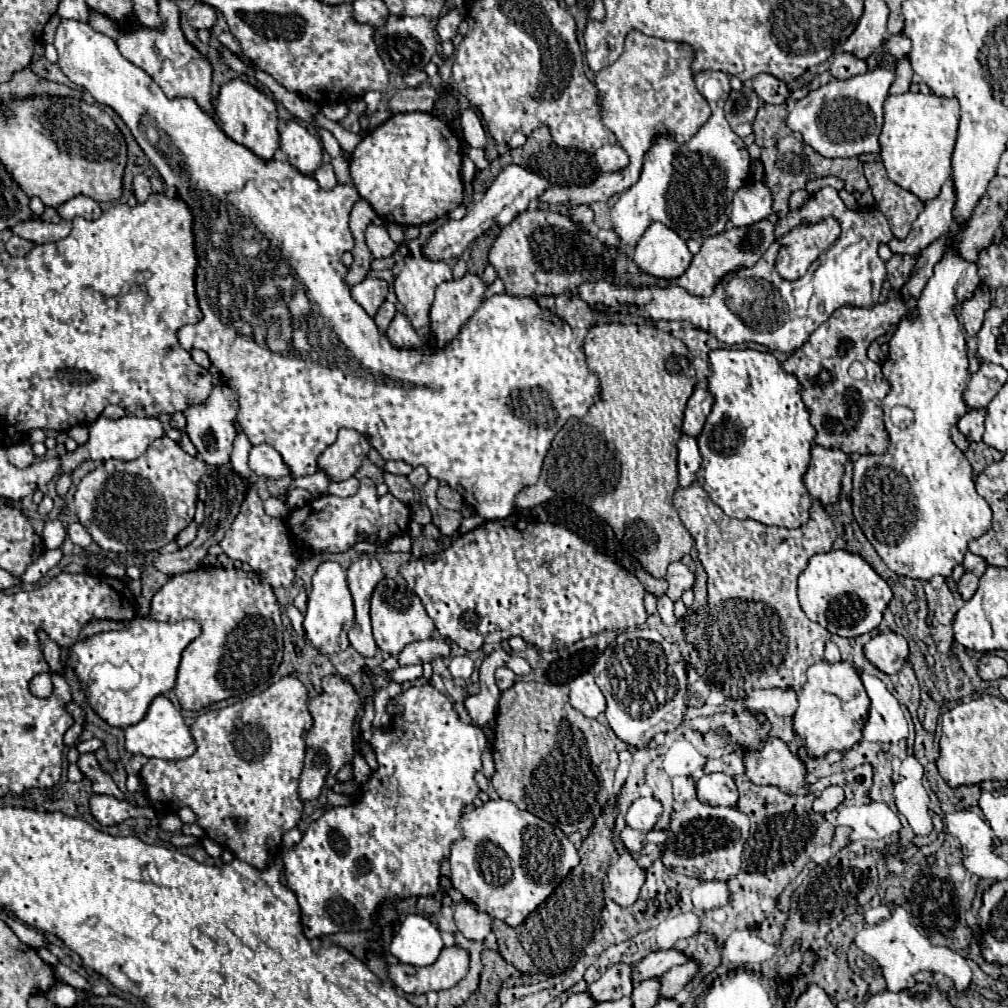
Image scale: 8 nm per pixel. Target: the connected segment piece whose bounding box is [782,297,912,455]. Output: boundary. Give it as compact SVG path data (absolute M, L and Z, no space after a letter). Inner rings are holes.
M890 297L888 301L876 303L872 307L854 307L854 305L838 307L830 315L830 319L826 323L822 323L810 335L810 339L782 363L784 371L796 375L800 385L802 385L802 401L810 409L810 421L816 429L816 439L814 439L816 445L822 445L822 447L828 447L828 449L842 449L848 455L850 453L862 453L862 455L864 453L876 453L876 455L882 455L882 453L888 451L890 439L888 439L888 431L884 427L882 399L890 391L890 383L882 375L880 365L868 359L866 349L874 339L888 333L892 325L898 325L902 317L910 317L910 315L912 315L912 309L910 309L908 301L900 299L900 297ZM852 361L860 361L866 367L866 377L862 381L856 381L848 375L848 367L850 367Z

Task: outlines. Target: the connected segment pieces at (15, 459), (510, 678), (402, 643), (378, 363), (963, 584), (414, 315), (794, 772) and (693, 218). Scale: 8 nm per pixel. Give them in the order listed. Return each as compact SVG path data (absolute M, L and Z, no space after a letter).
M28 443L10 445L10 447L6 449L6 453L8 453L10 463L16 465L16 467L20 467L20 469L24 469L24 467L28 467L28 465L34 463L34 453L32 453L32 447L30 447Z
M500 667L500 669L496 669L494 677L496 677L496 685L498 685L498 689L500 689L500 691L504 691L504 689L512 687L512 685L514 685L514 681L516 681L514 671L510 671L508 667Z
M382 579L372 595L372 607L370 607L370 617L372 617L372 629L374 629L374 641L376 645L390 653L390 655L398 655L408 643L420 641L420 639L428 639L434 635L434 621L428 617L420 597L414 593L414 597L410 597L410 593L406 591L406 587L396 585L392 579Z
M62 19L60 21L60 25L58 25L58 29L56 29L56 39L54 39L54 47L56 47L56 51L58 51L58 67L60 67L60 71L74 83L74 85L78 85L78 87L82 87L82 89L86 89L98 103L102 103L102 105L108 105L108 107L112 107L120 117L122 117L122 121L128 125L128 129L132 131L132 135L134 135L134 139L138 141L138 145L142 147L142 151L148 155L148 159L152 161L152 165L158 169L158 173L162 175L162 179L164 179L164 183L166 183L166 187L174 187L176 189L176 197L178 199L182 199L188 207L190 207L190 211L192 211L192 217L194 217L194 225L192 225L192 231L194 231L194 251L196 251L196 261L198 261L198 265L196 265L196 297L198 297L198 305L200 305L200 309L202 309L202 321L200 323L196 323L196 325L186 325L186 327L182 327L180 331L178 331L178 341L180 341L180 345L186 349L186 351L192 351L192 349L202 349L204 353L208 353L208 357L210 357L210 361L212 361L212 365L216 365L218 369L220 369L220 373L222 373L222 383L224 385L228 385L236 395L238 395L238 405L240 405L240 409L238 409L238 423L242 425L242 429L244 429L244 433L248 435L248 439L250 439L250 443L252 445L262 445L262 443L268 443L268 445L272 445L280 455L282 455L282 459L284 459L284 463L290 467L290 471L292 471L292 477L304 477L304 475L312 475L312 473L316 473L318 471L318 455L322 455L322 451L326 449L326 447L330 447L334 441L336 441L336 433L338 433L338 429L342 429L342 427L352 427L352 429L356 429L356 431L360 431L360 433L364 433L364 435L368 435L370 437L370 443L372 443L372 447L386 459L386 461L390 461L390 459L394 459L394 461L406 461L406 463L410 463L412 467L418 467L418 465L422 465L422 467L426 467L428 469L428 473L430 473L430 477L436 477L438 481L446 481L452 489L456 489L462 497L464 497L464 501L472 507L472 511L482 519L482 521L494 521L494 519L506 519L510 513L512 513L512 509L514 509L514 497L516 497L516 493L522 489L522 487L526 487L526 485L534 485L536 481L538 481L538 475L540 475L540 467L542 467L542 461L544 461L544 457L546 457L546 451L550 449L550 443L552 443L552 439L554 439L554 435L560 431L560 427L568 421L568 417L584 417L586 415L586 411L590 409L590 405L592 403L596 403L598 401L598 395L600 395L600 385L598 385L598 379L596 379L596 375L594 373L590 373L588 371L588 367L586 367L586 357L584 357L584 351L582 349L578 349L576 347L576 339L574 339L574 335L572 335L572 329L570 329L570 325L564 321L564 319L560 319L560 317L556 317L552 311L548 311L548 309L542 309L542 307L538 307L538 303L534 301L534 299L520 299L520 297L512 297L512 295L494 295L492 299L488 299L488 301L484 301L484 305L482 307L478 307L478 311L462 325L462 329L460 329L460 333L458 333L458 337L452 341L452 343L448 343L446 347L442 347L442 349L430 349L428 345L426 345L426 339L428 337L424 337L424 343L418 347L418 349L396 349L396 347L392 347L390 345L390 341L378 331L378 327L376 327L376 323L374 323L374 319L352 299L352 293L350 293L350 287L346 285L346 267L342 265L342 253L344 251L352 251L352 247L354 247L354 239L352 239L352 233L350 233L350 229L348 229L348 215L350 215L350 209L352 209L352 205L360 199L360 195L358 195L358 191L352 187L352 185L336 185L332 191L324 191L324 189L320 189L318 187L318 183L316 183L316 179L314 177L306 177L306 175L302 175L302 173L298 173L290 163L286 163L286 161L270 161L270 163L264 163L262 159L258 159L250 149L246 149L244 145L240 145L240 143L234 143L230 137L226 137L226 133L216 125L216 121L214 121L214 117L212 115L208 115L208 113L204 113L200 107L198 107L198 103L194 101L194 99L186 99L186 97L178 97L178 99L170 99L170 97L166 97L164 95L164 91L158 87L158 83L154 83L152 81L152 77L146 73L146 71L142 71L140 67L136 67L134 63L130 63L126 57L122 57L122 53L118 51L118 45L116 45L116 41L114 39L110 39L108 35L104 35L104 33L98 33L98 31L94 31L90 25L86 25L86 23L80 23L80 21L68 21L68 19Z
M964 573L962 579L958 581L958 593L962 595L962 599L968 601L976 589L978 589L978 577L974 573Z
M410 257L406 261L394 281L394 291L416 331L422 331L430 321L428 313L436 287L450 279L452 269L444 261L428 261L424 257Z
M768 739L758 751L746 753L744 765L756 785L774 785L790 795L810 793L804 761L782 739Z
M700 71L698 91L702 91L704 83L716 75L720 75L722 95L710 101L712 117L708 123L702 125L702 129L684 145L676 143L672 137L658 137L652 149L646 153L638 183L620 193L616 205L612 207L610 219L614 233L620 237L622 253L626 253L628 247L634 247L646 227L654 221L660 221L676 231L684 241L702 241L724 231L730 217L730 199L742 185L750 181L750 157L742 139L724 119L722 107L730 93L728 75L722 71Z

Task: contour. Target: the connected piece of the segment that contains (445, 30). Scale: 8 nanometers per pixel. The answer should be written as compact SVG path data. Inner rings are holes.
M461 7L451 10L450 13L444 15L444 17L440 17L436 31L438 31L438 35L440 35L442 41L448 41L448 39L452 41L452 39L458 35L458 27L465 17L465 14L465 7Z

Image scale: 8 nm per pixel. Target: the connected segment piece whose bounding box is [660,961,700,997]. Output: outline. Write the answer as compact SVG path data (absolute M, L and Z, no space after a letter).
M688 961L684 965L678 965L678 967L672 967L670 971L666 971L666 975L660 977L660 983L662 983L662 989L660 989L660 995L662 997L674 997L680 989L684 989L692 979L694 975L700 971L698 963L694 961Z

